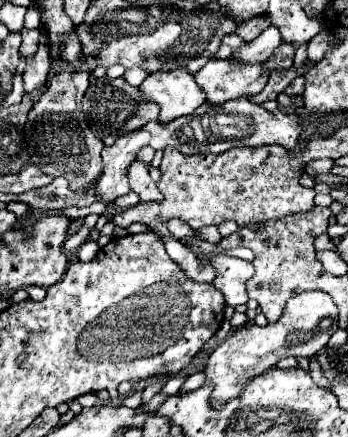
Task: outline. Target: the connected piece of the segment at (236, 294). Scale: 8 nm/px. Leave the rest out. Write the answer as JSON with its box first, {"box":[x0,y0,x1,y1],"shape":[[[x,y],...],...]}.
{"box":[212,254,254,306],"shape":[[[218,254],[216,260],[212,260],[212,266],[216,268],[214,286],[224,294],[226,304],[230,306],[246,304],[248,294],[246,294],[244,284],[248,278],[252,278],[252,272],[254,272],[252,264],[240,258]]]}

